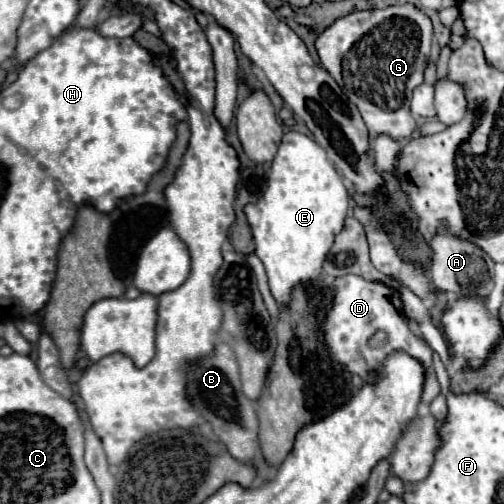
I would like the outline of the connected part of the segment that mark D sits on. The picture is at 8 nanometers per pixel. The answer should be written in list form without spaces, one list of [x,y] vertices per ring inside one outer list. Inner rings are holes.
[[[355,274],[335,280],[335,302],[333,302],[331,314],[327,314],[327,334],[323,334],[323,338],[327,338],[327,348],[331,350],[331,358],[339,358],[339,362],[343,362],[343,364],[347,364],[345,362],[347,350],[351,350],[349,356],[357,358],[355,368],[359,370],[363,380],[371,380],[369,370],[379,368],[379,362],[383,362],[383,358],[387,354],[391,354],[391,350],[407,350],[407,354],[411,354],[413,358],[419,358],[423,362],[423,366],[427,368],[423,404],[429,404],[439,394],[439,384],[437,384],[437,378],[435,378],[433,366],[431,366],[433,350],[423,340],[415,338],[411,334],[411,330],[407,328],[403,314],[401,314],[401,298],[395,288],[389,288],[381,282],[367,282]],[[375,332],[387,334],[387,342],[381,348],[371,348],[367,344]]]

